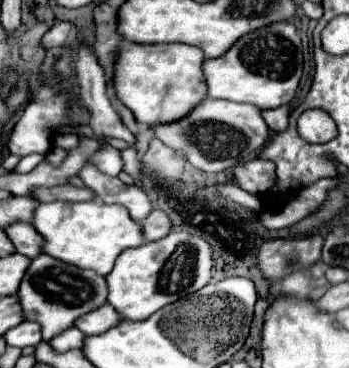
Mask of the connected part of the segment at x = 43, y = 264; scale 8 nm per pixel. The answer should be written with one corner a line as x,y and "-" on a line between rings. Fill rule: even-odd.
41,254
31,260
27,274
19,288
19,300
27,320
39,322
43,326
43,340
51,340
63,330
71,328
77,318
97,310
101,304
107,302
107,284
105,276
99,276
93,270
81,270
71,264
63,264
53,256

